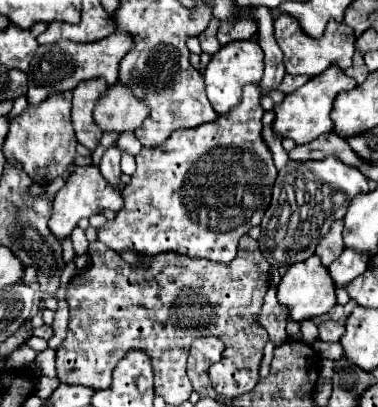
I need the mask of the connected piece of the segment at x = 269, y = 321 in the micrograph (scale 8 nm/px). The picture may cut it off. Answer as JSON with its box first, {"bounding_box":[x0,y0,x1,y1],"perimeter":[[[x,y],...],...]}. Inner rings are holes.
{"bounding_box":[259,286,289,346],"perimeter":[[[269,286],[263,310],[259,314],[259,320],[263,320],[263,326],[269,332],[269,340],[275,346],[281,346],[287,340],[287,332],[285,332],[285,320],[287,320],[287,316],[289,316],[287,310],[275,298],[275,286]]]}

